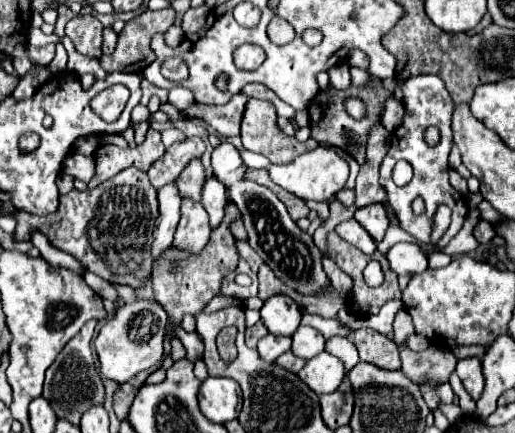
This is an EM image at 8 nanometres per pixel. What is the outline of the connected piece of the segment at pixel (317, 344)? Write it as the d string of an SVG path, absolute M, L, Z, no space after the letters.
M299 327L295 333L293 333L293 347L291 351L297 355L297 357L303 357L303 359L313 359L317 357L321 351L325 351L325 337L313 329L313 327Z

